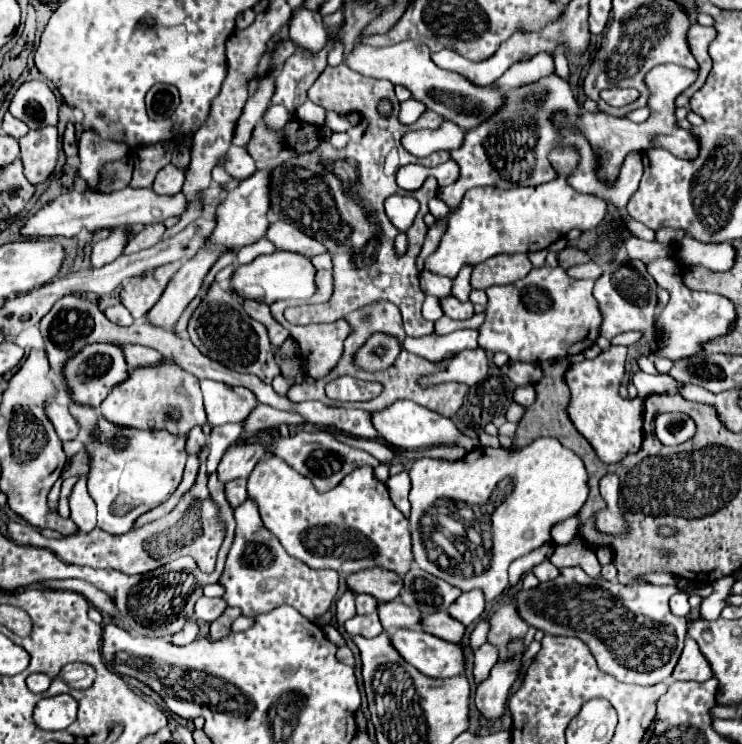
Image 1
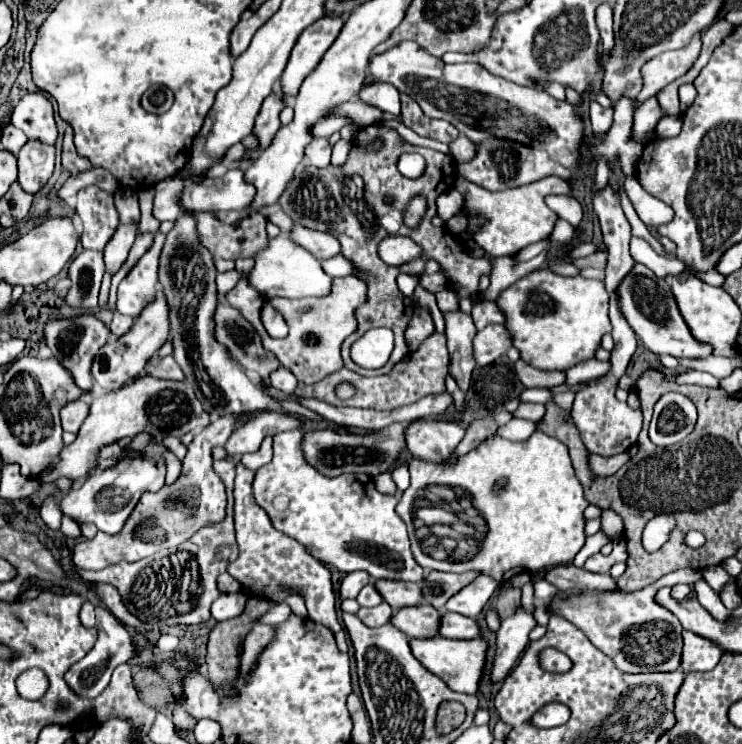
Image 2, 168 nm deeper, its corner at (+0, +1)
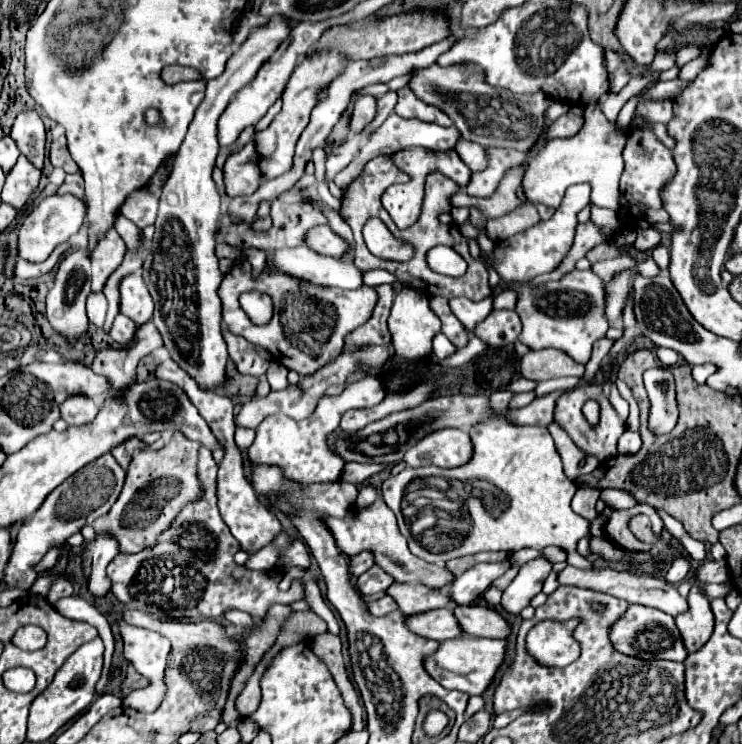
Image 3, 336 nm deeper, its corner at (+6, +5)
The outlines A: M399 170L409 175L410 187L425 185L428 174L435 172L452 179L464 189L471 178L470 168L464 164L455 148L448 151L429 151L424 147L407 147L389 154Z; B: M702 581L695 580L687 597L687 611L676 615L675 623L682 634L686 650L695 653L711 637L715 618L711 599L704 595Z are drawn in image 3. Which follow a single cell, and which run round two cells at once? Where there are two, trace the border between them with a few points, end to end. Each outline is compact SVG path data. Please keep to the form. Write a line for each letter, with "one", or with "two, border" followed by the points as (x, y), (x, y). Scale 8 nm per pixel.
A: one
B: one

